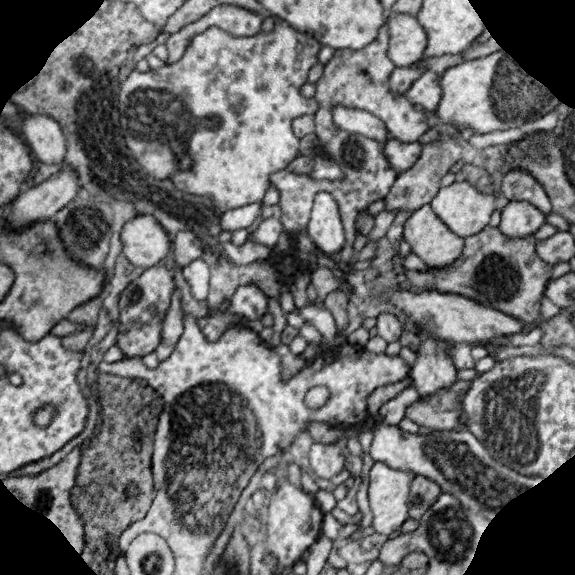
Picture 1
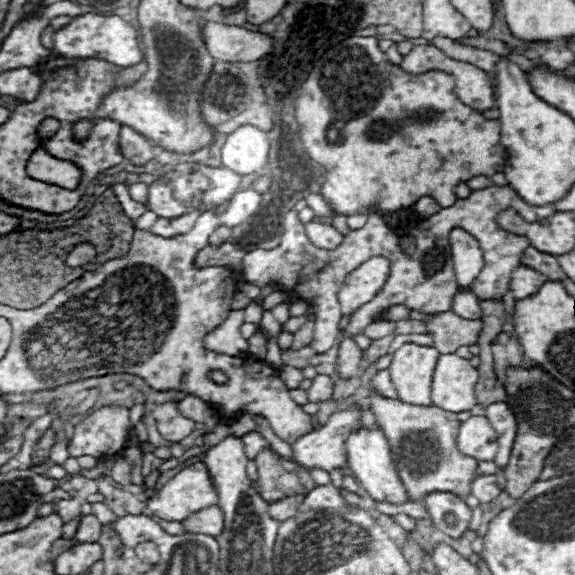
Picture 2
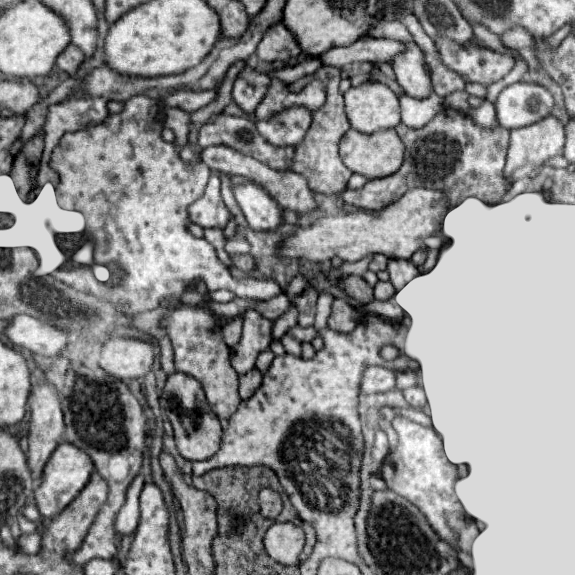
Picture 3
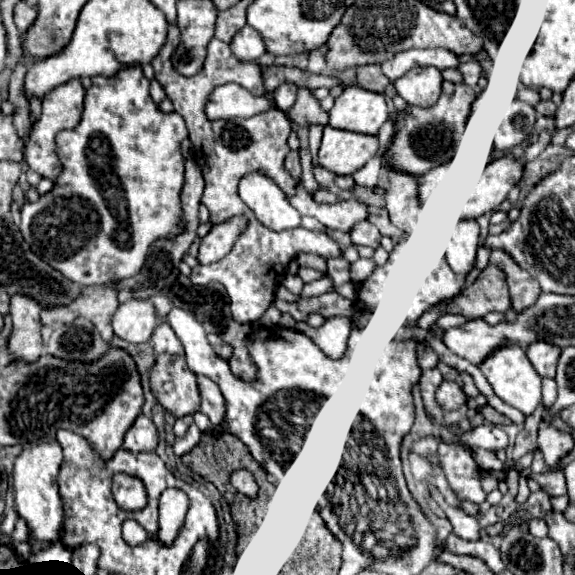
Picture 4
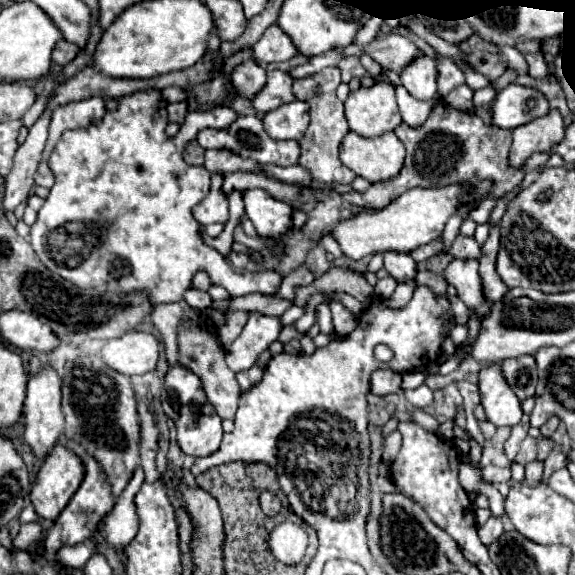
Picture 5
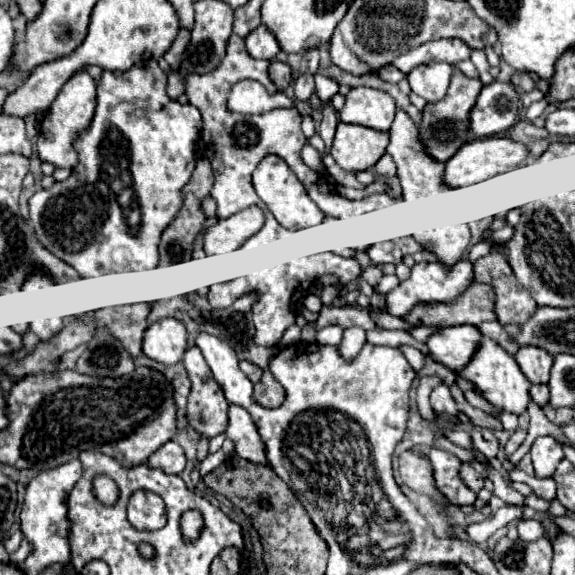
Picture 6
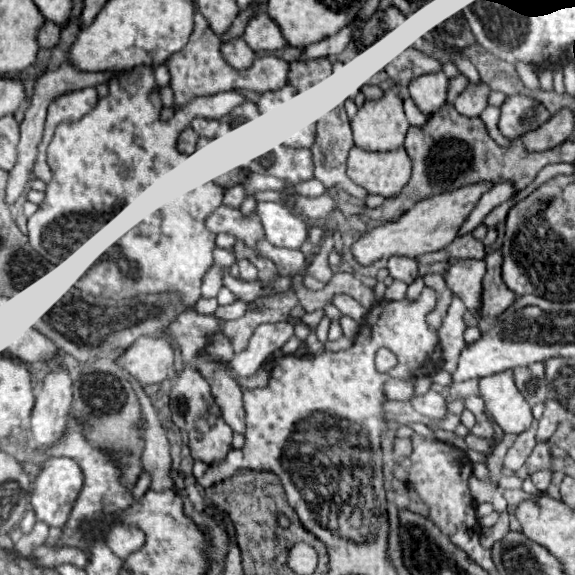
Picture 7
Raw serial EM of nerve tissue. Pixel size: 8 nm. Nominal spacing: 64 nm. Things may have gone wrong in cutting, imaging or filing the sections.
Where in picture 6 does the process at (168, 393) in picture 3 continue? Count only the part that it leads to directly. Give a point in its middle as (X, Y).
(208, 410)

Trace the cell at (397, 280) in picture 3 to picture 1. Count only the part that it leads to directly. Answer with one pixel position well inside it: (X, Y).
(388, 328)

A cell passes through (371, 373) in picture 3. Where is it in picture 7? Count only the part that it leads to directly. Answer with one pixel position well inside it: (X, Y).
(399, 390)

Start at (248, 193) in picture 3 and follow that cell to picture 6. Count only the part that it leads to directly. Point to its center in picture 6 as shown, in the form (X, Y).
(274, 181)

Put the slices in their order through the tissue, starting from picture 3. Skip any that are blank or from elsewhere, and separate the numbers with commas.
3, 5, 7, 1, 2, 4, 6

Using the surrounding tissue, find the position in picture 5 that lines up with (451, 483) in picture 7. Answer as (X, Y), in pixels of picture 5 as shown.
(444, 474)

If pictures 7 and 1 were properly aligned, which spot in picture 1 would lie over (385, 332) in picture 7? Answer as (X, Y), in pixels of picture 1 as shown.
(336, 374)

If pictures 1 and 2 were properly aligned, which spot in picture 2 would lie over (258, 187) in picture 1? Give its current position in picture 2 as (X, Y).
(351, 204)

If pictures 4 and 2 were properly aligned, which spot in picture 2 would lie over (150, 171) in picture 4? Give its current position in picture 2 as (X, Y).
(404, 169)

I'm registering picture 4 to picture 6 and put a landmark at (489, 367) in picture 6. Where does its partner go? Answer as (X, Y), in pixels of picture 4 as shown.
(500, 359)

